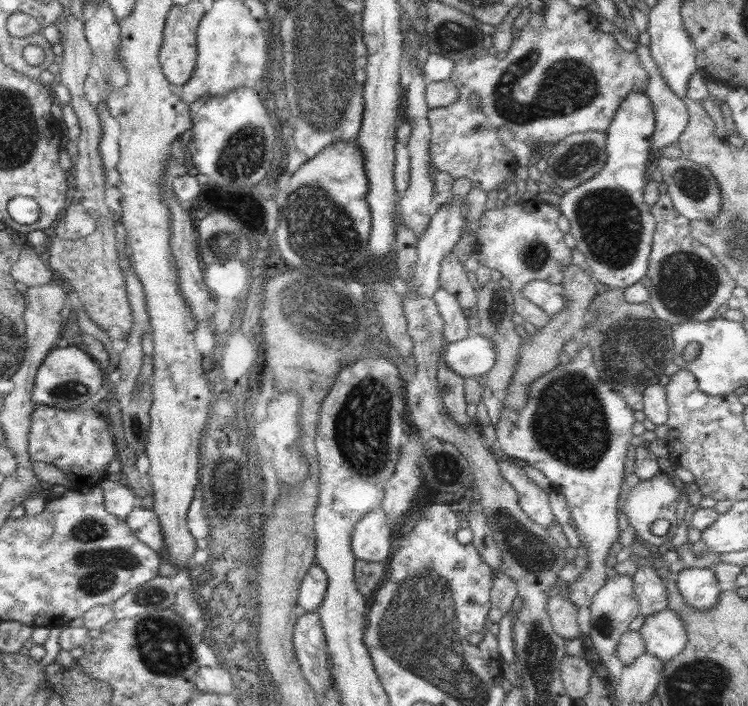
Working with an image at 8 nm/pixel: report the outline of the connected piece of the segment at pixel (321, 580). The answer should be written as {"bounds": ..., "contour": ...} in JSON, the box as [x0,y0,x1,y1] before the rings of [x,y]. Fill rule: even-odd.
{"bounds":[297,563,327,612],"contour":[[[314,563],[308,568],[298,590],[297,603],[306,612],[318,612],[327,591],[327,576],[322,567]]]}

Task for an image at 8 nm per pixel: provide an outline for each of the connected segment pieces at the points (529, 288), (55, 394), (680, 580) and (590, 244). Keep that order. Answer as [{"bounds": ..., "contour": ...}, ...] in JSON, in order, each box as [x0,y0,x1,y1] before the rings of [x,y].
[{"bounds":[521,280,565,316],"contour":[[[530,280],[521,291],[521,296],[539,306],[548,316],[564,307],[565,297],[562,286],[544,280]]]},{"bounds":[32,344,105,409],"contour":[[[60,344],[52,349],[44,362],[38,367],[34,388],[32,391],[33,404],[36,407],[48,405],[60,409],[82,409],[82,404],[88,402],[105,384],[103,370],[100,364],[88,352],[77,346]]]},{"bounds":[676,568,722,612],"contour":[[[684,568],[676,574],[676,586],[680,590],[680,596],[690,608],[705,612],[718,604],[722,589],[711,568]]]},{"bounds":[560,92,655,291],"contour":[[[630,92],[622,102],[618,110],[616,110],[615,117],[611,120],[610,126],[606,131],[606,147],[607,147],[607,160],[604,167],[593,177],[590,178],[586,183],[576,186],[576,188],[565,191],[562,196],[560,196],[560,213],[568,219],[570,222],[570,233],[576,239],[576,247],[586,258],[586,264],[590,266],[590,271],[592,273],[593,279],[597,283],[602,283],[606,285],[606,288],[612,291],[622,291],[626,288],[632,287],[634,284],[645,282],[647,277],[647,266],[648,259],[651,253],[653,236],[655,233],[655,219],[651,214],[651,208],[643,200],[643,191],[646,189],[648,180],[648,171],[651,170],[650,165],[650,154],[651,154],[651,141],[655,131],[655,116],[654,116],[654,106],[650,102],[650,98],[646,96],[646,92]]]}]

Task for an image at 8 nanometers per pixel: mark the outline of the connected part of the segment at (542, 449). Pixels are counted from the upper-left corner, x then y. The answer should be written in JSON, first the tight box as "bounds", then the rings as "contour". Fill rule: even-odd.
{"bounds":[493,345,636,610],"contour":[[[580,345],[579,353],[570,362],[560,364],[558,368],[550,370],[548,374],[544,374],[542,378],[530,384],[528,400],[522,410],[514,410],[510,406],[502,405],[496,408],[493,415],[496,446],[507,456],[512,456],[517,463],[538,468],[550,480],[551,490],[564,494],[580,542],[584,548],[588,548],[588,552],[582,550],[588,562],[586,562],[586,570],[578,576],[576,581],[563,584],[562,594],[578,610],[588,608],[592,604],[594,594],[606,584],[606,578],[609,578],[606,573],[606,558],[610,554],[610,548],[620,538],[618,500],[620,500],[624,472],[626,472],[624,462],[628,458],[628,449],[632,446],[631,431],[636,422],[634,411],[616,390],[612,390],[612,387],[600,378],[600,372],[593,362],[592,352],[586,346]]]}

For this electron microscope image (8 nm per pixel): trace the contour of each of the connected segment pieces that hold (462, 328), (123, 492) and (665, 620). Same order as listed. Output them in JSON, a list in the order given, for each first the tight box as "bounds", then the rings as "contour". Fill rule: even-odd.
[{"bounds":[432,288,469,343],"contour":[[[440,288],[432,299],[443,318],[443,336],[449,343],[464,340],[468,337],[469,321],[465,317],[460,304],[448,292]]]},{"bounds":[98,477,139,521],"contour":[[[108,477],[98,482],[104,491],[104,506],[108,512],[117,516],[120,520],[126,521],[128,514],[139,505],[139,495],[130,490],[123,481],[111,481]]]},{"bounds":[639,608,687,663],"contour":[[[668,608],[646,617],[639,634],[646,653],[660,663],[671,662],[684,651],[687,644],[682,620],[678,619],[674,610]]]}]

